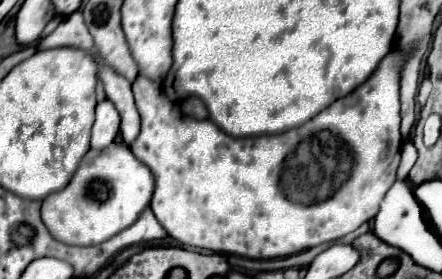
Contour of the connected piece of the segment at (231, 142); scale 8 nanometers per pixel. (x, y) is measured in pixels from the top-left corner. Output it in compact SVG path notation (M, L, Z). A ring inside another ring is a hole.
M395 50L389 52L365 84L361 84L355 92L351 92L343 100L337 100L335 104L319 112L315 118L303 124L303 128L295 128L285 134L255 136L255 138L233 138L221 132L215 124L211 124L211 120L195 120L181 114L181 110L173 106L173 102L163 94L161 84L147 80L145 76L137 76L137 80L133 82L133 96L135 96L135 106L141 114L141 132L131 142L129 148L133 156L139 162L143 162L155 178L155 188L149 208L153 210L159 224L167 230L171 238L175 238L181 244L205 248L221 254L237 254L253 260L263 260L263 258L285 258L319 244L329 244L353 232L363 222L371 220L379 210L379 204L387 194L387 188L391 188L391 184L395 182L395 172L401 160L403 136L399 130L401 124L399 74L391 70L391 58L397 62L397 56L399 52ZM315 128L329 130L331 134L341 138L353 154L353 166L349 178L341 184L339 190L335 190L331 198L323 200L323 204L305 206L285 198L285 194L279 188L279 176L289 150L301 142L305 132L315 132Z

